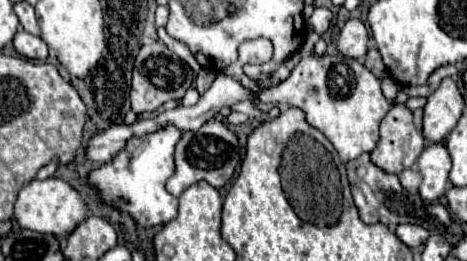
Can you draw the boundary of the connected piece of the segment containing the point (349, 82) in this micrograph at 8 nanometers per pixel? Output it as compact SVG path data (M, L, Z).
M307 35L301 45L301 61L293 69L291 77L277 87L259 93L261 103L273 103L283 107L299 107L307 115L307 123L319 129L335 147L343 163L357 159L361 153L371 153L379 141L379 123L391 109L391 103L383 97L379 79L357 59L341 55L313 57L313 35Z

